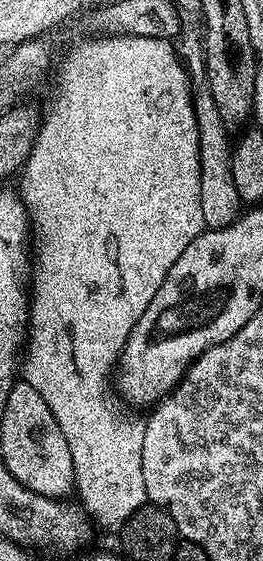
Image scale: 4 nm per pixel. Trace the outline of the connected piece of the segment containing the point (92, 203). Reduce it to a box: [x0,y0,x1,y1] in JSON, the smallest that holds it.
[17,35,205,531]

